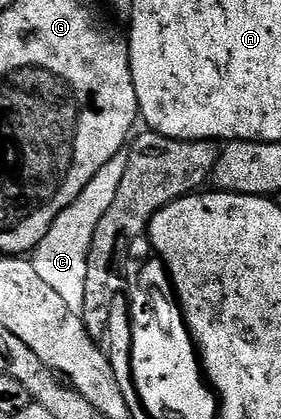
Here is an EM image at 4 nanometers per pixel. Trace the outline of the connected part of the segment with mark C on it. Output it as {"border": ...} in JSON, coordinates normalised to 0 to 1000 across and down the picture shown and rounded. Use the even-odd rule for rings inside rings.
{"border":[[[431,360],[295,444],[295,463],[228,496],[181,530],[167,558],[110,604],[110,649],[132,656],[157,685],[196,692],[224,721],[238,721],[238,740],[285,749],[295,740],[302,675],[310,673],[310,606],[324,597],[324,568],[338,568],[338,549],[352,539],[352,520],[381,511],[395,482],[409,482],[409,463],[423,456],[423,434],[438,434],[438,415],[452,408],[456,360]]]}

